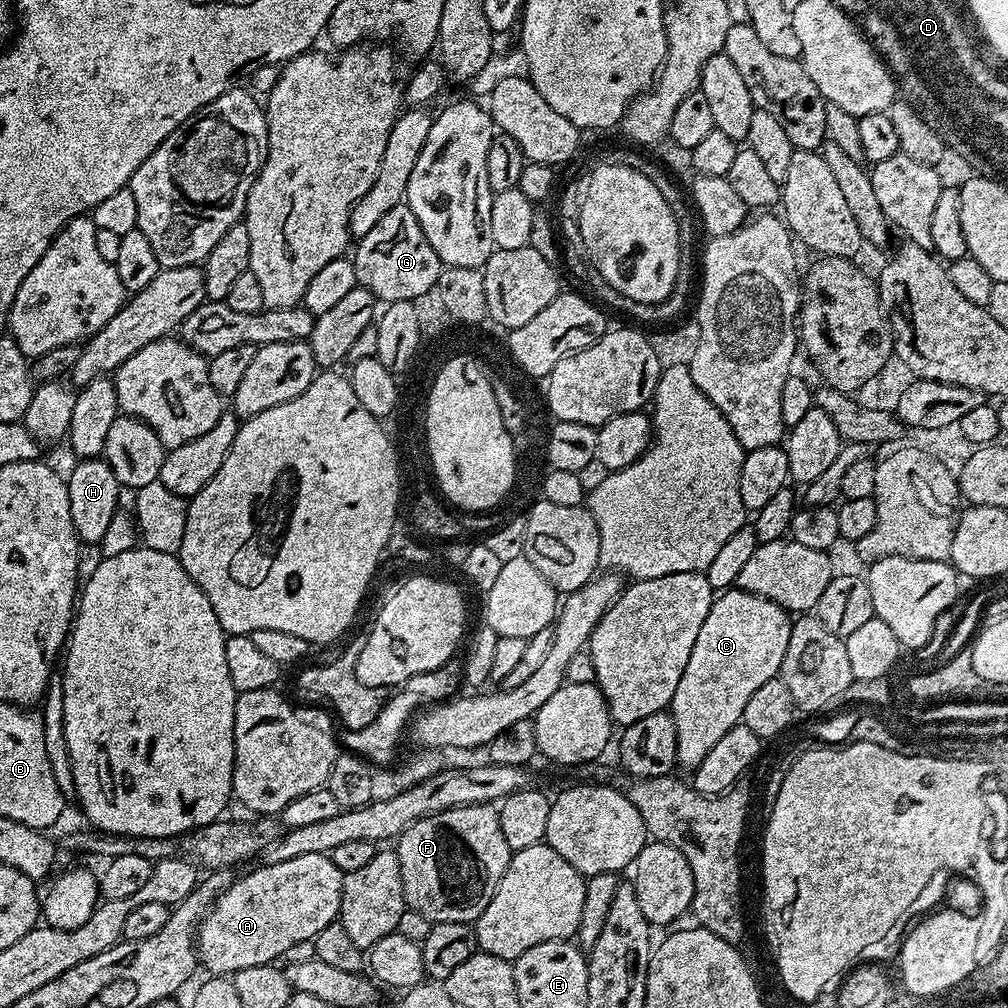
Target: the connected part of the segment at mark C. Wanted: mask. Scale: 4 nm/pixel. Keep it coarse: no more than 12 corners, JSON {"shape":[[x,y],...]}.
{"shape":[[721,591],[670,711],[695,770],[779,677],[793,617]]}

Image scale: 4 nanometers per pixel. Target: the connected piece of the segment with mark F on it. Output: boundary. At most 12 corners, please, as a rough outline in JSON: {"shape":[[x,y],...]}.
{"shape":[[496,804],[395,841],[405,905],[472,924],[512,861]]}

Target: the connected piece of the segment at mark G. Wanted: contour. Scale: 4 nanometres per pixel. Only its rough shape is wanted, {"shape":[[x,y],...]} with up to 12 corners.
{"shape":[[402,202],[359,237],[356,282],[419,301],[442,267]]}

